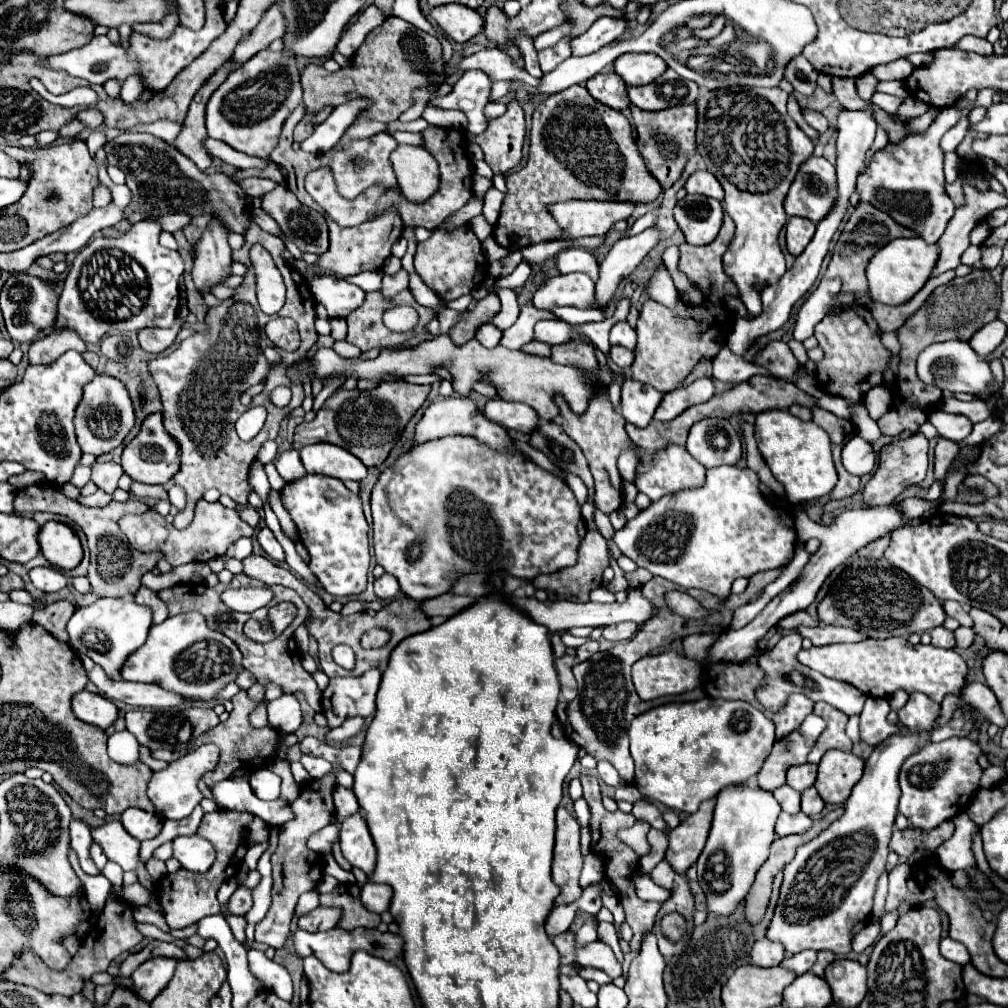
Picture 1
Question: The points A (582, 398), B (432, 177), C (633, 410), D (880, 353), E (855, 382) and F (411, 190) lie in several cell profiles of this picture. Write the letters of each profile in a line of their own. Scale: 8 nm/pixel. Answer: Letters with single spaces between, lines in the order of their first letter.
A
B F
C
D E

